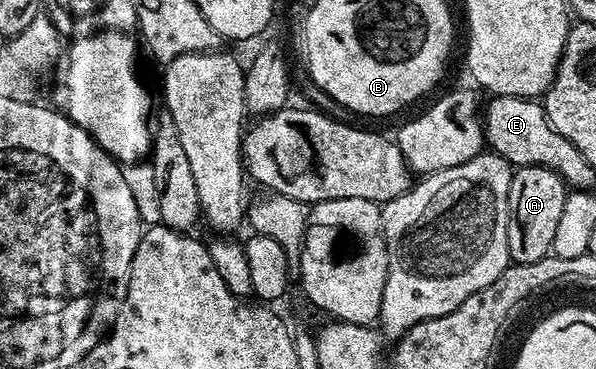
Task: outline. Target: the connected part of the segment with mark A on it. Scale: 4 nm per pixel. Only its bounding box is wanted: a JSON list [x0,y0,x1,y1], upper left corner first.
[508,166,569,264]

